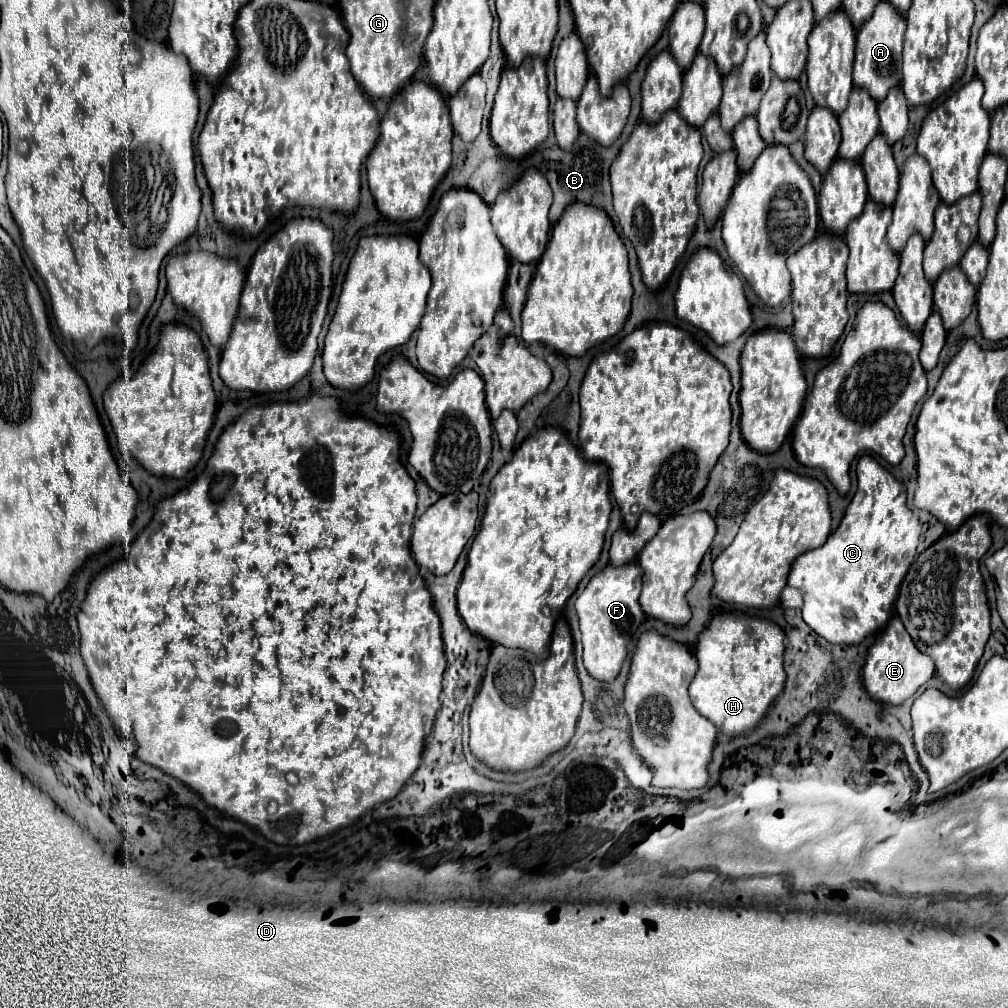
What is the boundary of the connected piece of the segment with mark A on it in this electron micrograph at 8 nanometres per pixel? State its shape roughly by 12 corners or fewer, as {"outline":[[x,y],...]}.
{"outline":[[889,2],[857,30],[853,84],[901,84],[905,18]]}

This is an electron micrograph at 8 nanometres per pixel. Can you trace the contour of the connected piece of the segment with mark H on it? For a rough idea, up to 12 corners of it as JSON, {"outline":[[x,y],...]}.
{"outline":[[713,616],[695,644],[693,706],[753,730],[785,686],[775,622]]}

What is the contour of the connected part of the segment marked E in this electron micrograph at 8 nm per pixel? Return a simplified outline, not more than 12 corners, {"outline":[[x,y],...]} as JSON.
{"outline":[[903,622],[867,652],[871,698],[903,704],[933,674]]}

